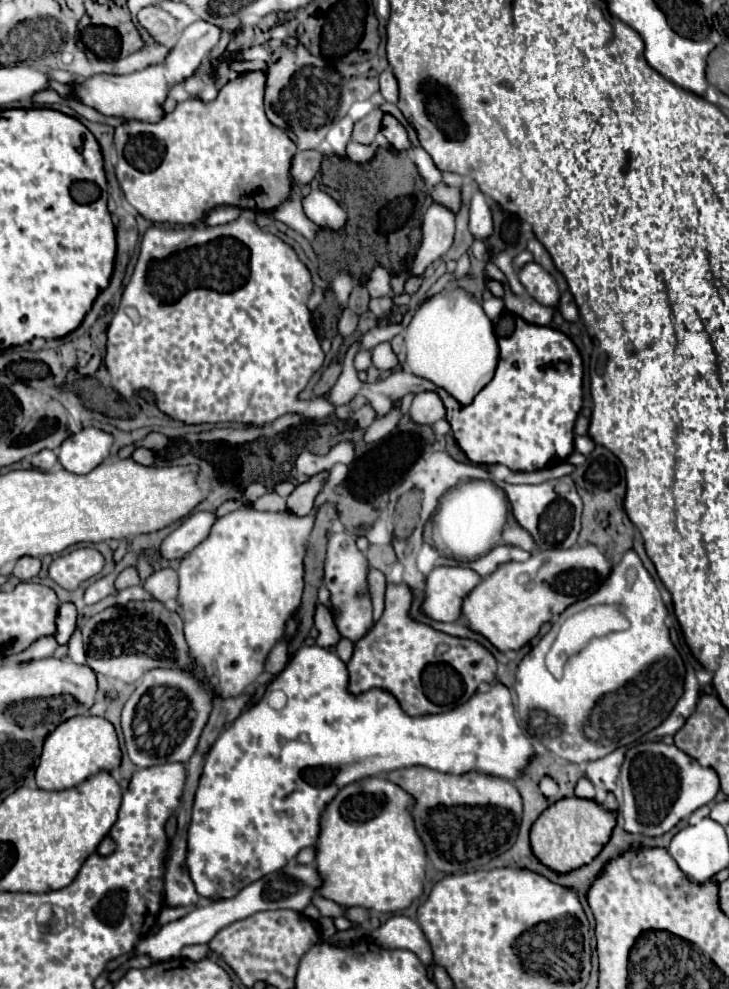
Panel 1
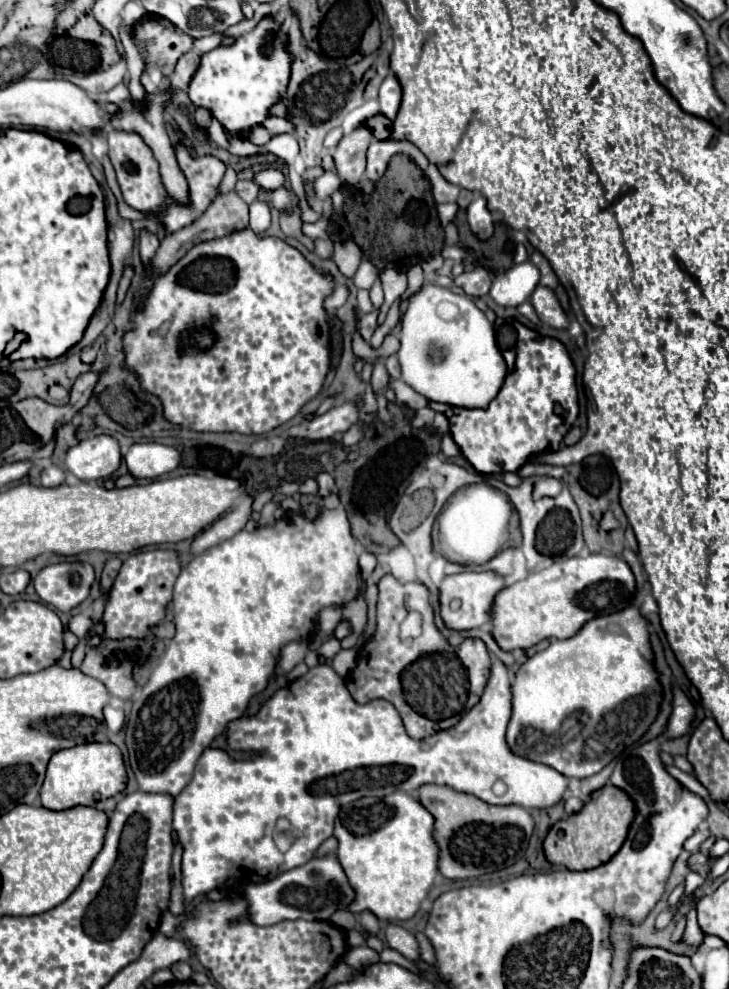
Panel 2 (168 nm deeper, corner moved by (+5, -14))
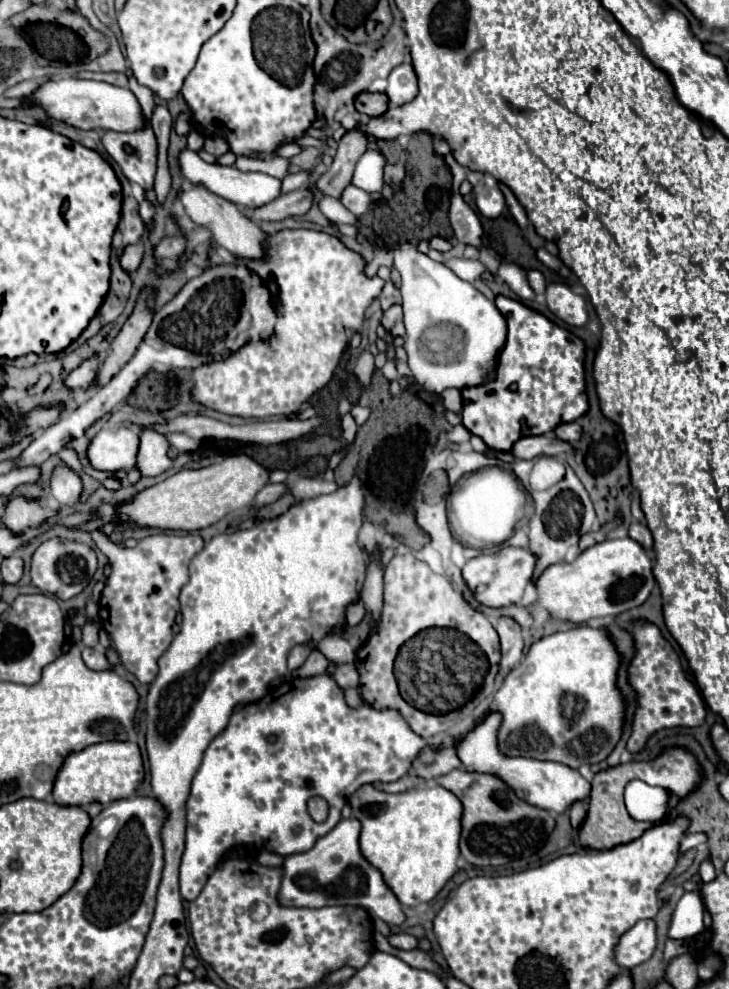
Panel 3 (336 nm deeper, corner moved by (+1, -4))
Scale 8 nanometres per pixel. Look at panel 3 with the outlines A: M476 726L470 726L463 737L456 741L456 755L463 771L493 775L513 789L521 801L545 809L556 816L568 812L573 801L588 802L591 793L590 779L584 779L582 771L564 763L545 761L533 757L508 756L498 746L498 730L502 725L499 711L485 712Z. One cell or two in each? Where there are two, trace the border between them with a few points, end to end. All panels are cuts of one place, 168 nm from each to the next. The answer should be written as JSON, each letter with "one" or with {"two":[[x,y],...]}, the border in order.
{"A":"one"}

